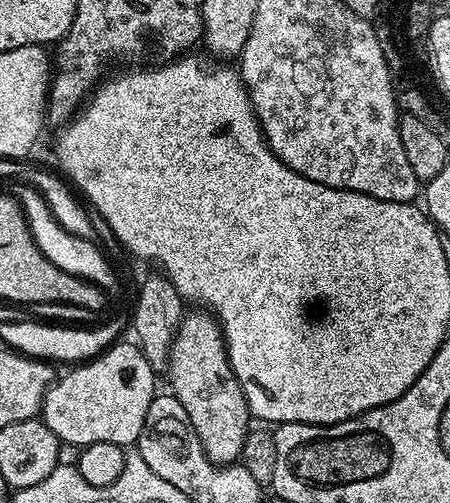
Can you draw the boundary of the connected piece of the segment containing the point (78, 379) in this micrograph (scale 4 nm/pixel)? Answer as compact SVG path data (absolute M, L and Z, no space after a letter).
M133 342L117 343L93 359L71 366L67 375L59 374L50 384L42 399L40 418L58 440L74 442L81 449L94 442L114 442L122 448L128 443L137 444L144 417L148 417L148 405L156 394L156 368L148 365Z

